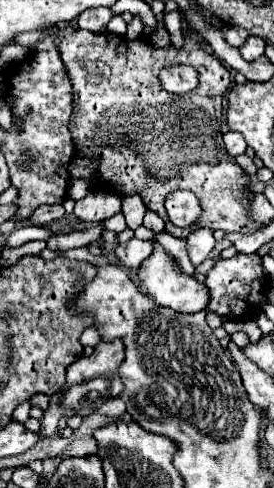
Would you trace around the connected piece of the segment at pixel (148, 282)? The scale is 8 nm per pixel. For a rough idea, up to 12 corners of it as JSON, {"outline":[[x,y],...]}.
{"outline":[[154,245],[138,267],[144,289],[178,313],[204,311],[210,289]]}

